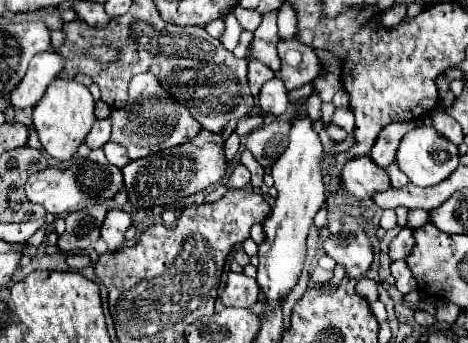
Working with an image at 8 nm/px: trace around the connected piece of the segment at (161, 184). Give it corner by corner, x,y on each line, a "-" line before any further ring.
200,130
194,138
178,144
176,148
166,148
146,158
132,160
122,168
124,186
134,206
174,204
180,198
202,192
210,184
220,182
226,176
226,172
228,160
224,156
224,138
210,130

